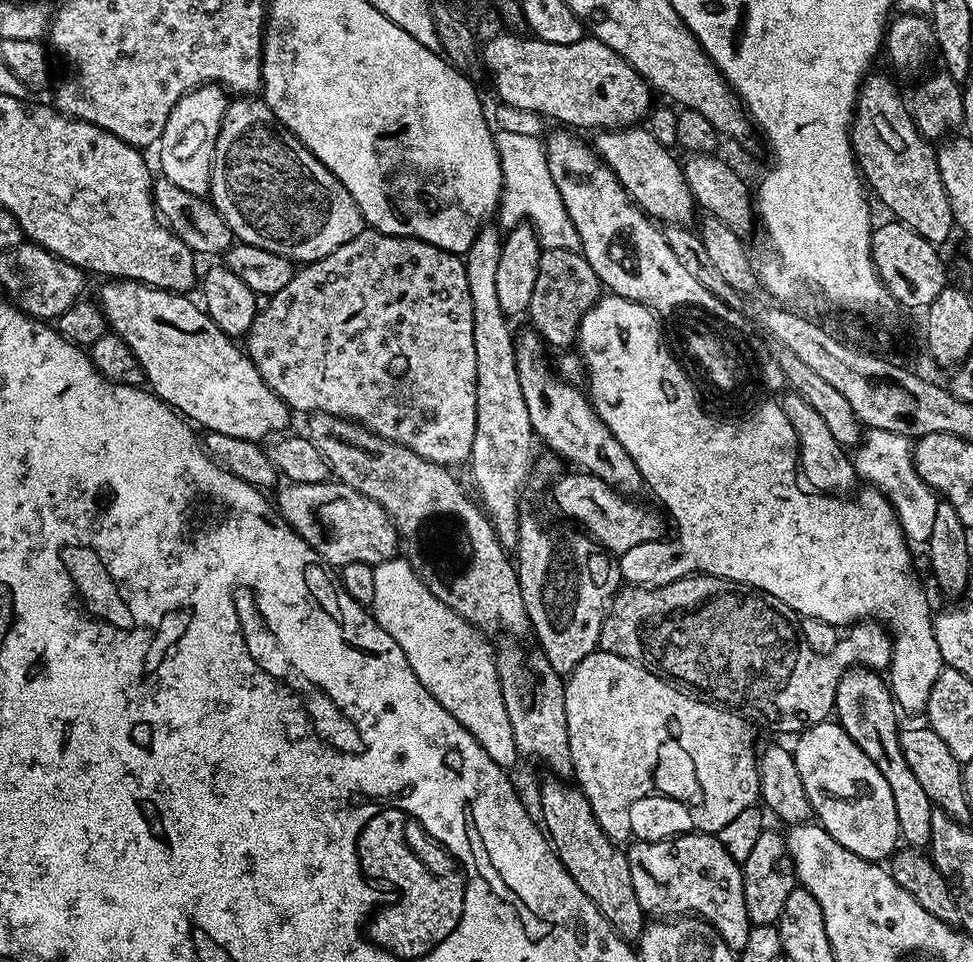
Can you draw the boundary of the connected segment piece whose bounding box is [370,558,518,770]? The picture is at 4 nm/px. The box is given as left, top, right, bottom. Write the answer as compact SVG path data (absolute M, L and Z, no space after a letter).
M397 558L387 560L374 567L374 602L370 605L372 617L402 646L402 654L406 654L406 662L410 662L410 670L418 678L428 693L441 704L444 709L498 762L502 769L511 769L511 764L518 760L516 743L510 730L510 717L506 715L506 702L502 702L502 686L496 669L494 648L487 644L485 633L475 628L469 620L463 620L446 602L434 598L430 590L418 578L418 574L407 562L407 559Z

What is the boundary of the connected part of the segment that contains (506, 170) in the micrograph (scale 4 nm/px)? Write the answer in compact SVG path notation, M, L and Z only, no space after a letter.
M499 130L493 135L495 149L499 156L502 176L500 202L496 214L497 227L511 231L519 227L525 217L530 218L531 227L536 229L536 236L543 249L566 249L579 251L580 239L574 224L566 213L558 188L550 174L549 162L545 156L543 141L532 134L518 130Z

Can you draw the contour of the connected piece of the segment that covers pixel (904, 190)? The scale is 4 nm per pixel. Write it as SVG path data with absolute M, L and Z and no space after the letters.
M872 74L860 85L860 92L856 96L856 111L852 114L851 134L852 153L856 156L856 163L871 195L875 199L877 196L892 211L889 213L910 226L910 230L922 234L922 238L926 238L931 244L944 246L948 235L954 232L954 221L946 186L942 186L942 174L938 170L937 149L917 130L905 97L904 100L900 97L900 92L890 77Z

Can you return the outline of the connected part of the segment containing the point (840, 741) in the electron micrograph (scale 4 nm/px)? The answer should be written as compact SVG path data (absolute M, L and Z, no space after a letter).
M838 722L816 724L799 733L795 740L794 755L798 774L802 774L806 798L810 798L810 806L820 827L827 830L834 842L842 842L846 850L858 854L858 858L873 862L887 861L897 851L900 827L898 814L894 810L894 794L890 794L890 786L886 786L886 778L882 778L878 766L874 766L874 762L870 762L870 758L858 750L854 738L850 738L850 734L846 734Z

